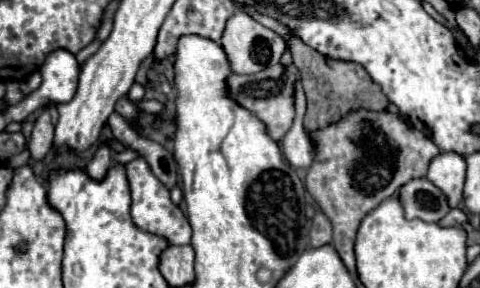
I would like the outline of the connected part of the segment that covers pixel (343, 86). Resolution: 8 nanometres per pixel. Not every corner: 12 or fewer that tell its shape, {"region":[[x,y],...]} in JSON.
{"region":[[290,30],[304,78],[304,128],[388,98],[356,62],[332,60]]}

